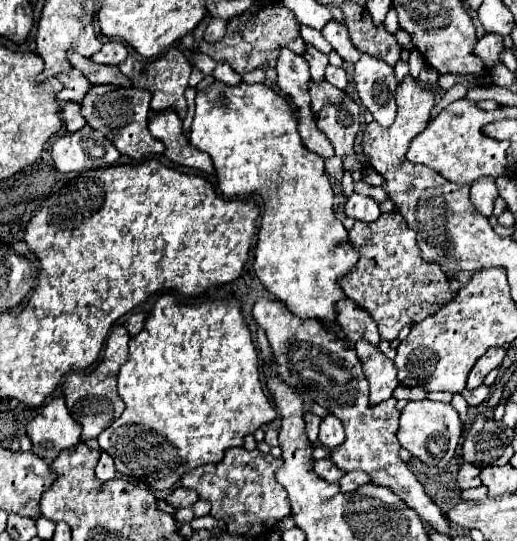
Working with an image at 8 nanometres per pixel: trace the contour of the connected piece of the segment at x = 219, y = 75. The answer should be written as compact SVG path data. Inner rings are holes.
M217 63L215 71L213 71L213 77L215 77L217 81L223 81L225 85L237 85L237 83L241 81L241 75L235 73L235 71L233 71L229 65L225 65L225 63Z

